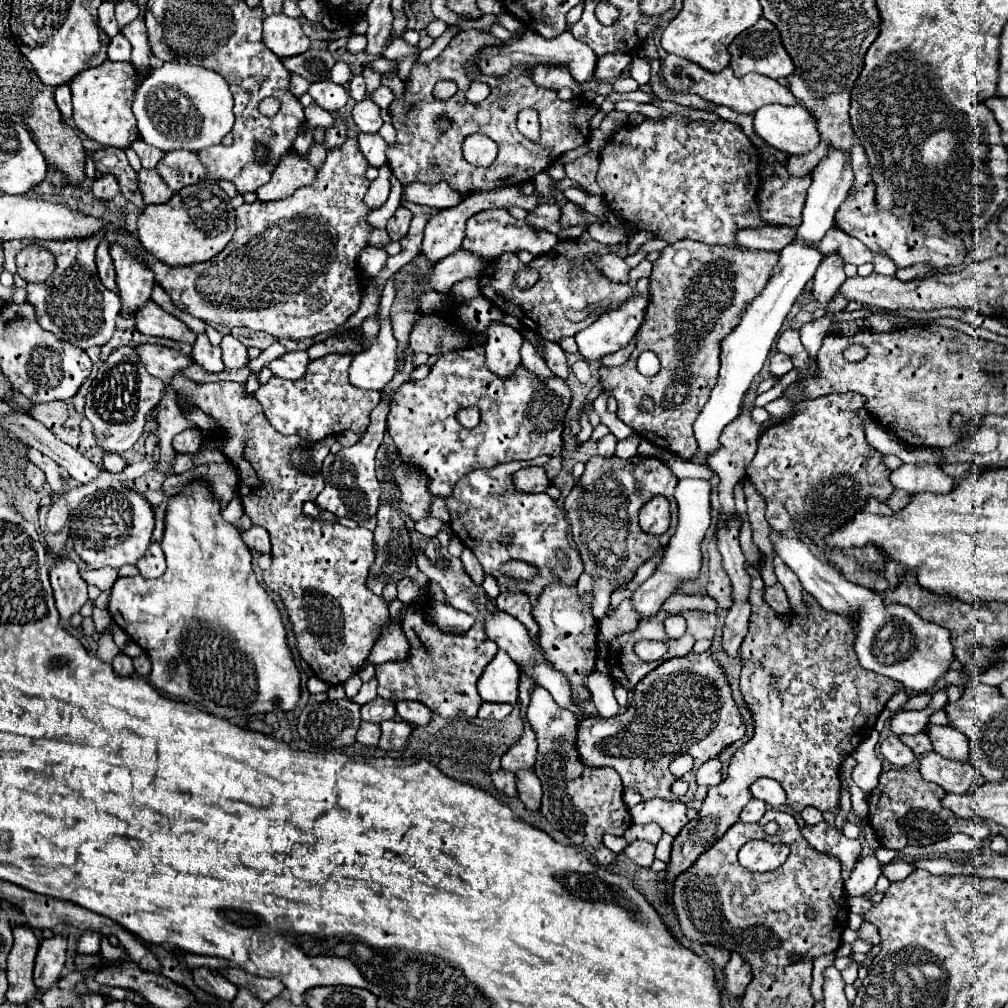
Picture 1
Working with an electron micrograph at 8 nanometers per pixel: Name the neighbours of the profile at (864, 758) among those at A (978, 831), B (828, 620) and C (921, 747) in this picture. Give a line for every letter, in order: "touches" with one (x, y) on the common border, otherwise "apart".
A: touches (877, 784)
B: touches (861, 742)
C: apart

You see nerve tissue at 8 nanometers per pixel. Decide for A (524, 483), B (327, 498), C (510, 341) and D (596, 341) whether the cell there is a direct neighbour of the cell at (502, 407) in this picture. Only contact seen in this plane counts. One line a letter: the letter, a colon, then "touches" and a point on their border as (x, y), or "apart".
A: touches (546, 473)
B: touches (387, 415)
C: touches (492, 370)
D: apart

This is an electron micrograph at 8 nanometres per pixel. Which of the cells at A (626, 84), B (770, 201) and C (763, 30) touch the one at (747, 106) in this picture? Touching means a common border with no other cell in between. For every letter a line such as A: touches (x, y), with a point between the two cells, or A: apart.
A: apart
B: apart
C: touches (751, 72)

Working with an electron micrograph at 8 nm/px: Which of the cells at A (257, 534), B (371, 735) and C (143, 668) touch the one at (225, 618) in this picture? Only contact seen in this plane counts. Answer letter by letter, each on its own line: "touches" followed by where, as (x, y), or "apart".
A: touches (244, 541)
B: apart
C: touches (151, 664)

